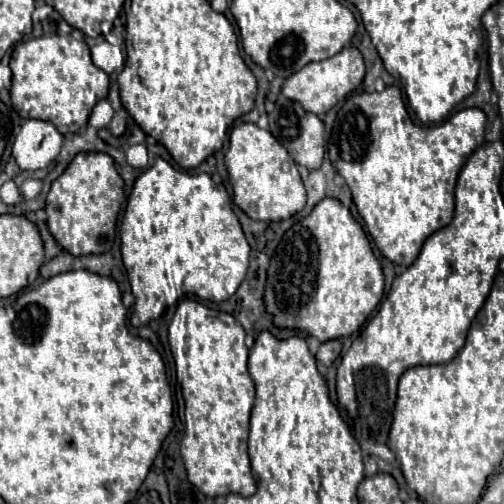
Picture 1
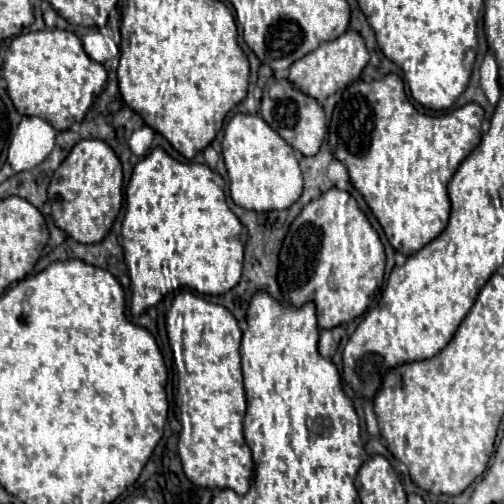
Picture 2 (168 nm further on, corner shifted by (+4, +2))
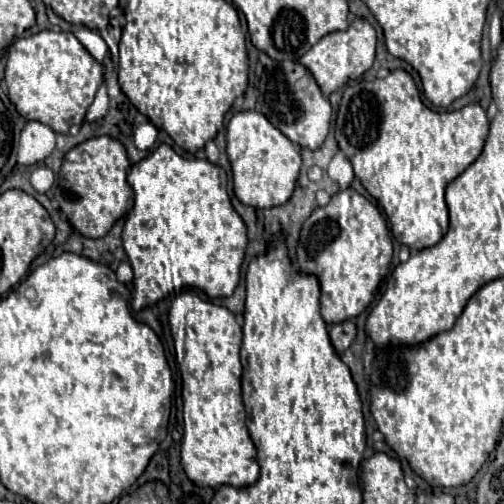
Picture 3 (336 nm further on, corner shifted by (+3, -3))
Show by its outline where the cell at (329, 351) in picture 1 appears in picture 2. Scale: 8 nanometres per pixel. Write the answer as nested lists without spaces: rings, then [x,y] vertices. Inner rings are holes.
[[[342,326],[332,328],[332,330],[322,330],[320,332],[320,340],[318,340],[318,352],[324,358],[330,358],[336,352],[342,336],[344,336],[344,328]]]

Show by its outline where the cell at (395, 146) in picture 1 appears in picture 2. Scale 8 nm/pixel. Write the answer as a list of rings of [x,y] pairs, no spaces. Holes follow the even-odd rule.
[[[388,74],[382,80],[352,82],[342,100],[336,104],[330,130],[328,144],[336,160],[340,160],[350,176],[354,188],[364,196],[368,208],[380,222],[388,242],[396,252],[404,256],[412,256],[430,240],[434,240],[448,224],[450,216],[450,198],[446,186],[454,176],[460,162],[476,148],[482,136],[482,120],[484,110],[478,104],[466,104],[442,116],[426,116],[420,114],[404,92],[404,82],[396,74]]]

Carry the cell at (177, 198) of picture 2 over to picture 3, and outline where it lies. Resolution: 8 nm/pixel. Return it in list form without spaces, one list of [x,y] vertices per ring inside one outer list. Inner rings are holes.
[[[163,143],[131,167],[127,181],[135,191],[135,207],[123,227],[123,247],[135,273],[133,309],[139,311],[149,307],[187,287],[201,289],[209,297],[229,297],[239,283],[247,247],[247,229],[231,205],[227,193],[227,173],[207,159],[183,159]]]

